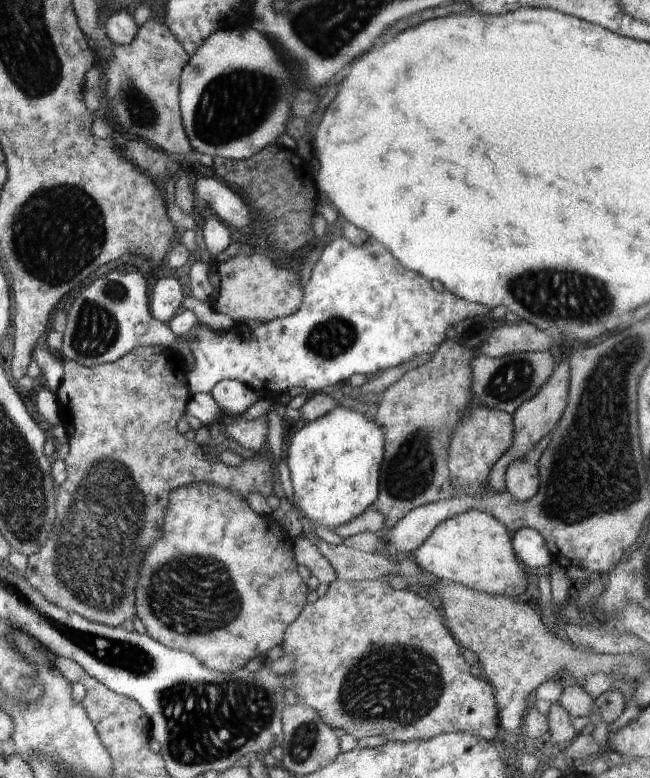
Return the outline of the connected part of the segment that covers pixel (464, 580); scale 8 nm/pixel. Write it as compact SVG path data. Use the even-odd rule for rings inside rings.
M472 509L441 522L412 553L417 566L440 581L458 583L489 595L526 596L528 582L523 564L513 551L506 527L490 513Z

